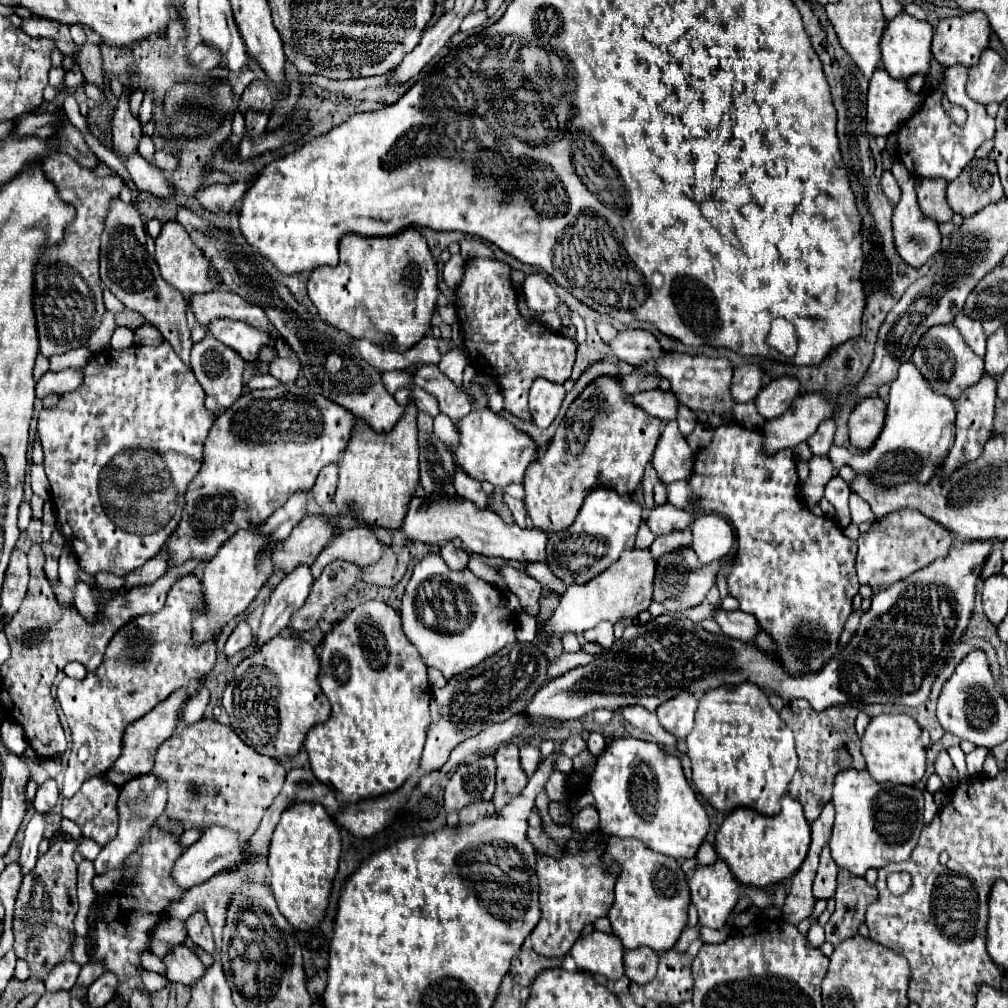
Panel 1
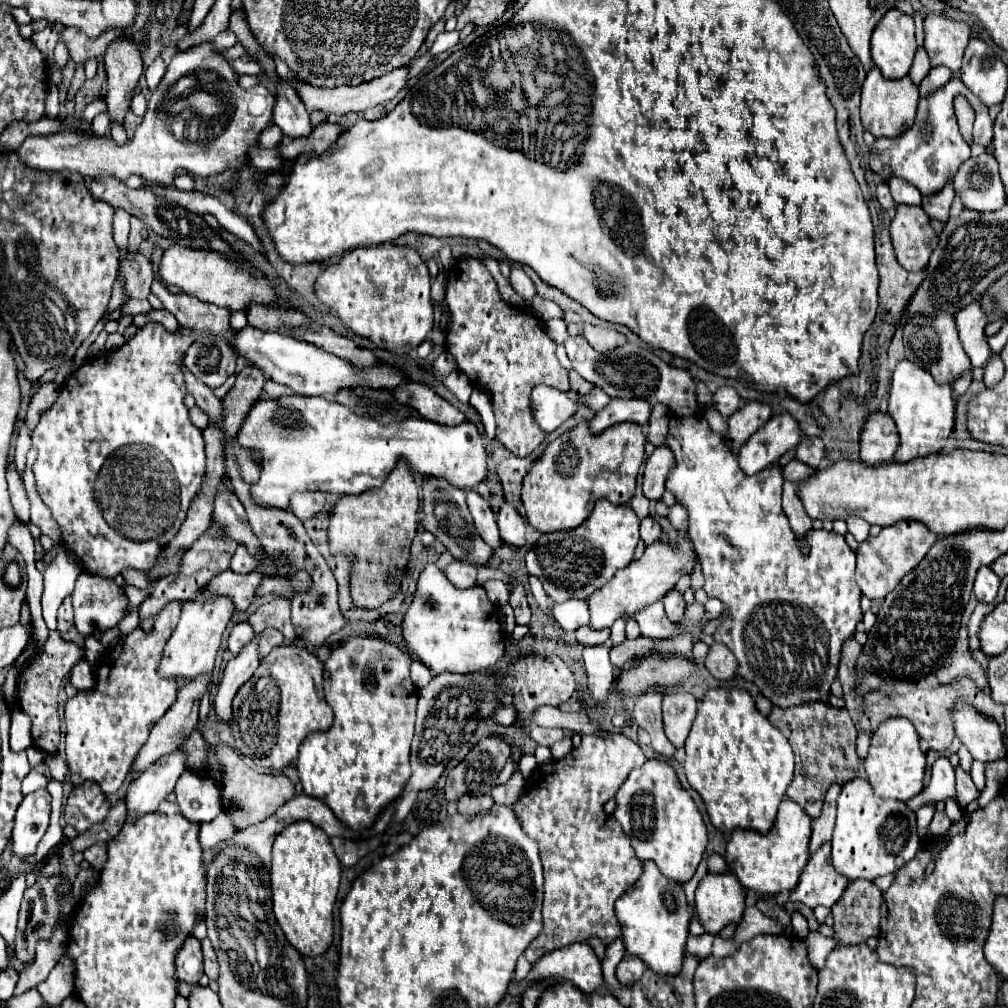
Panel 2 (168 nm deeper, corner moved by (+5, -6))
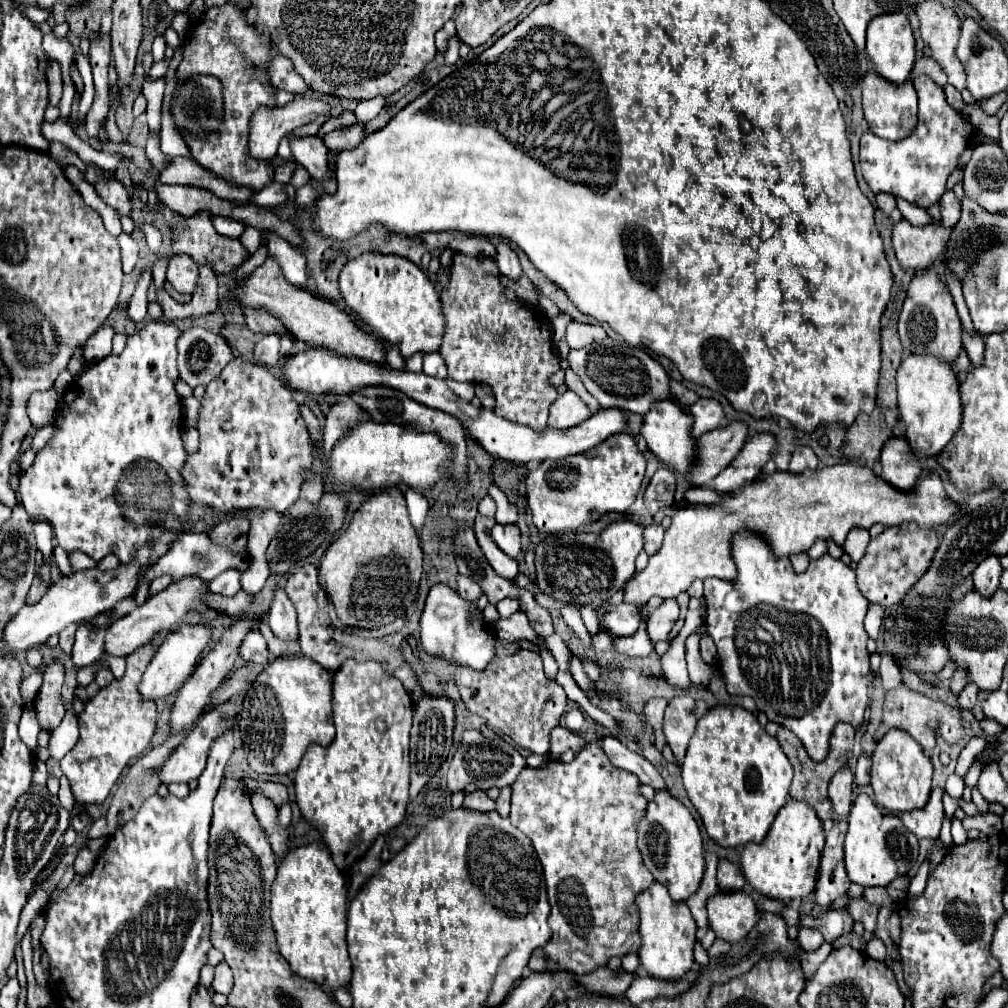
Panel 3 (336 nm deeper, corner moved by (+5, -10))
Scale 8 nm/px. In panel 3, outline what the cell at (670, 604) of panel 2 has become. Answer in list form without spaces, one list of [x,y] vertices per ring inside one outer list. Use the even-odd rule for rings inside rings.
[[[664,600],[648,618],[648,638],[652,642],[658,642],[658,640],[666,640],[668,638],[668,632],[672,630],[672,626],[676,624],[678,620],[678,604],[676,600]]]

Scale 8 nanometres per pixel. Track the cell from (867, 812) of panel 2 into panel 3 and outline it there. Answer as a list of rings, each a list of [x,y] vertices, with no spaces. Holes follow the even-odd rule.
[[[858,794],[850,810],[850,826],[846,834],[846,872],[854,884],[860,886],[886,886],[894,878],[904,876],[918,860],[918,838],[894,814],[884,812],[872,802],[868,794]]]

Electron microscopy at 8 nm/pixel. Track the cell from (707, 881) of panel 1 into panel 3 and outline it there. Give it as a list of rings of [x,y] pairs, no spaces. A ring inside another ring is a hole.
[[[718,892],[708,900],[708,920],[718,938],[736,944],[758,924],[758,908],[746,892]]]

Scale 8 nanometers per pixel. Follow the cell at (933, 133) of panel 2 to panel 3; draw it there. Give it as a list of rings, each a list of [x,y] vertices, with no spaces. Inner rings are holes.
[[[916,76],[914,88],[918,92],[916,130],[900,142],[888,142],[870,130],[864,132],[860,138],[860,168],[866,184],[874,194],[888,192],[928,208],[946,192],[946,180],[956,168],[958,156],[968,146],[972,126],[946,102],[944,90],[938,88],[938,84],[934,84],[928,76]]]

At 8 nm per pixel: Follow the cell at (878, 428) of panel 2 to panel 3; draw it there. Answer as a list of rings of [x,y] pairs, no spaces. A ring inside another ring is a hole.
[[[892,438],[890,442],[886,442],[886,448],[882,448],[880,464],[882,478],[902,492],[910,492],[918,484],[918,478],[922,474],[920,462],[914,458],[908,442],[902,438]]]

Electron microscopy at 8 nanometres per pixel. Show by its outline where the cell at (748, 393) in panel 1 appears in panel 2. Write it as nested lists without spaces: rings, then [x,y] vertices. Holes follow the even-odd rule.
[[[722,386],[722,388],[718,388],[714,392],[714,404],[720,410],[720,414],[724,418],[728,418],[728,416],[732,416],[740,408],[742,398],[738,396],[738,392],[732,386]]]

